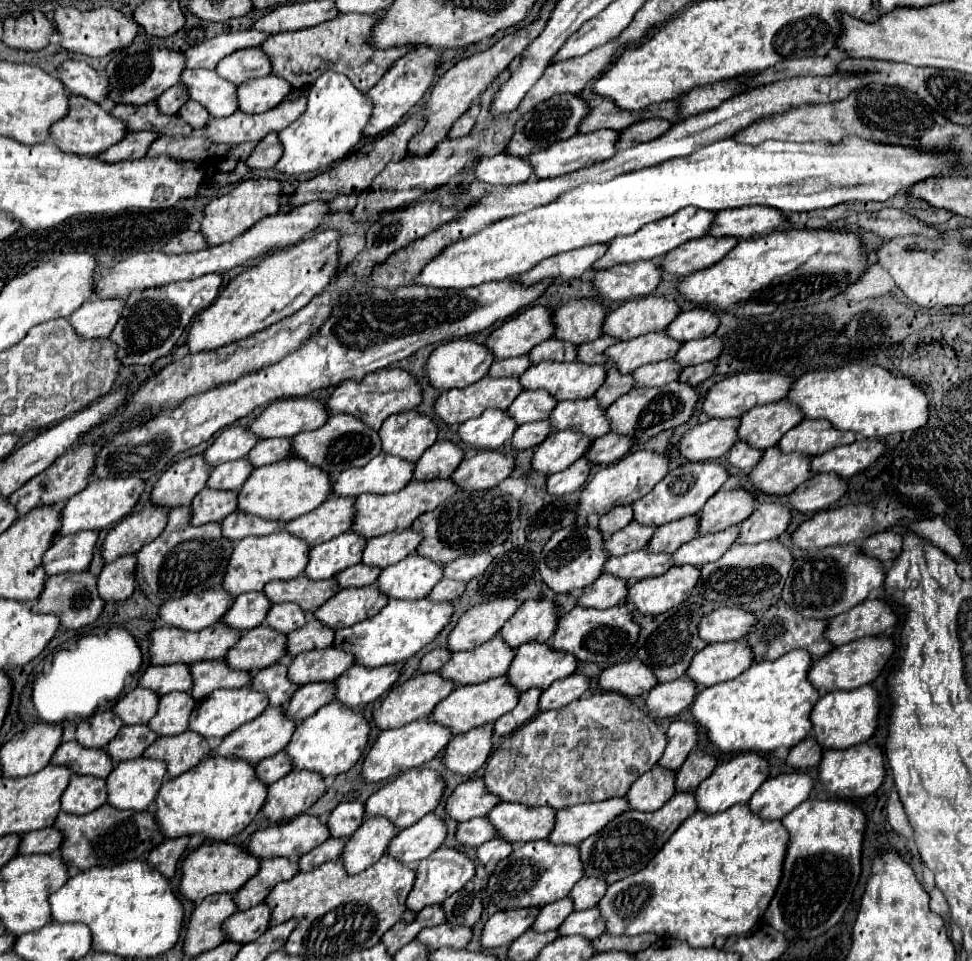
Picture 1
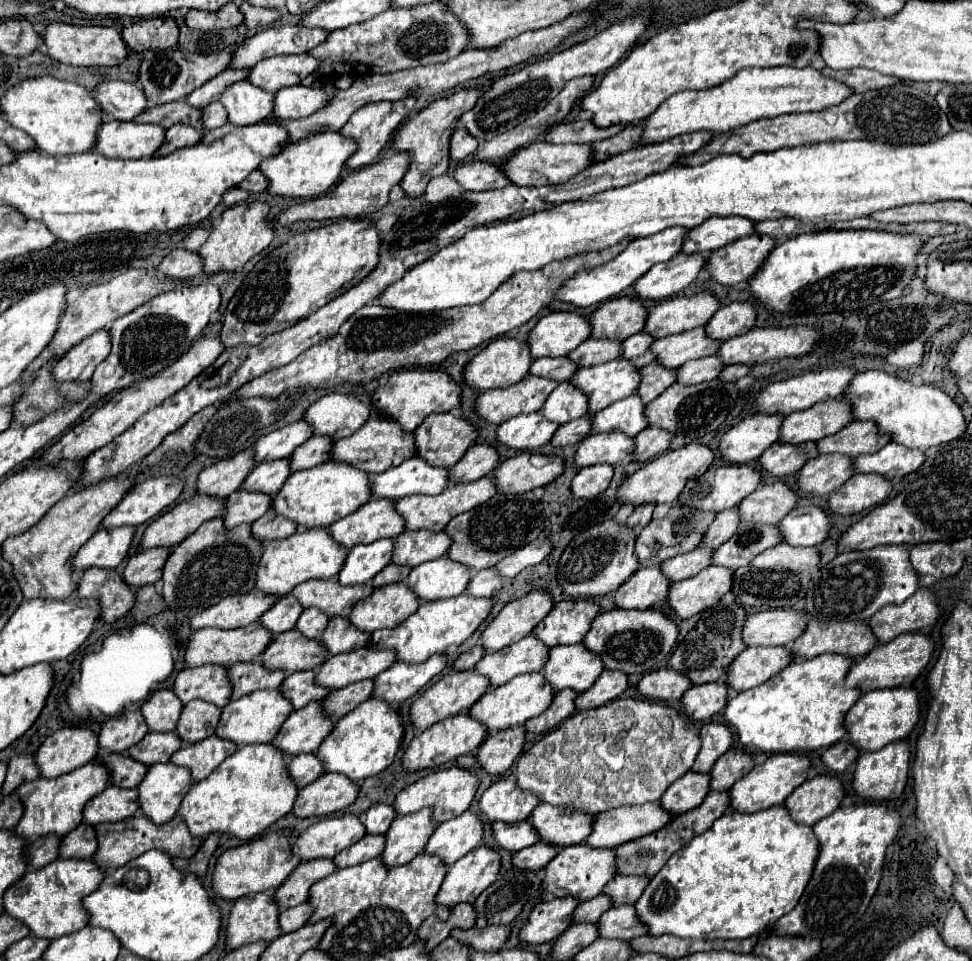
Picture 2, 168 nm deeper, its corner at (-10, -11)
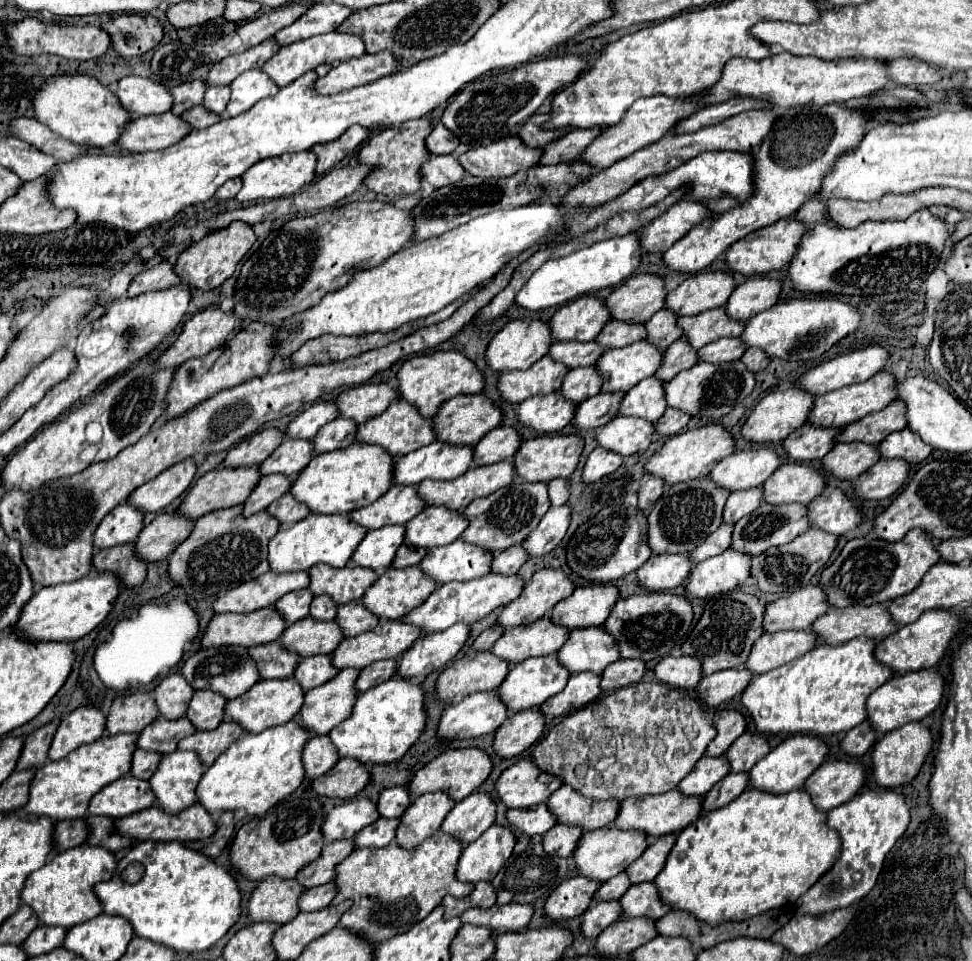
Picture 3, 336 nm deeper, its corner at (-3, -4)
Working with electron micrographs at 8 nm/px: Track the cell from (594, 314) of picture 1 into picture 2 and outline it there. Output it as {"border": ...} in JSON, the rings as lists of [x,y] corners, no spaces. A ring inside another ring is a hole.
{"border":[[[613,298],[603,302],[591,316],[591,338],[625,340],[643,330],[647,310],[641,300]]]}

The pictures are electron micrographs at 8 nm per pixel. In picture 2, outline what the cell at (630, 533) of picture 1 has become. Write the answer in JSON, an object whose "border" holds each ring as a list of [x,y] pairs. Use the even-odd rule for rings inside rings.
{"border":[[[677,504],[671,506],[669,514],[661,520],[651,520],[641,534],[635,540],[635,552],[637,552],[637,560],[641,566],[657,566],[659,562],[673,558],[677,554],[685,554],[695,550],[695,546],[699,544],[705,528],[711,524],[711,520],[715,518],[715,512],[699,512],[699,510],[689,510],[689,508],[679,508]]]}

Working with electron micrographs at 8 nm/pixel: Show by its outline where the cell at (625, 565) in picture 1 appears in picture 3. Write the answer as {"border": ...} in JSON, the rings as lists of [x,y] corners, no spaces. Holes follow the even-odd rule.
{"border":[[[720,525],[720,529],[716,529],[698,549],[694,549],[690,553],[690,559],[694,563],[700,563],[708,557],[714,557],[714,555],[720,555],[722,551],[726,551],[732,541],[732,529],[734,529],[734,525]]]}

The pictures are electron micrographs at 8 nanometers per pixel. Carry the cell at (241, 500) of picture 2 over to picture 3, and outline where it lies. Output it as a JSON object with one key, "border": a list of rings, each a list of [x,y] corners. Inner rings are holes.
{"border":[[[278,473],[278,475],[262,477],[260,483],[256,485],[256,489],[252,491],[252,495],[244,503],[244,517],[264,511],[272,501],[276,501],[278,497],[288,493],[290,487],[292,487],[292,479],[286,475]]]}

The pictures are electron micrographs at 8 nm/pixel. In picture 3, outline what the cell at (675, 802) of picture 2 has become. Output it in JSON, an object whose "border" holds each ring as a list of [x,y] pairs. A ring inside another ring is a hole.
{"border":[[[702,757],[692,773],[680,781],[678,789],[684,795],[706,795],[722,777],[730,773],[730,763],[726,757]]]}

